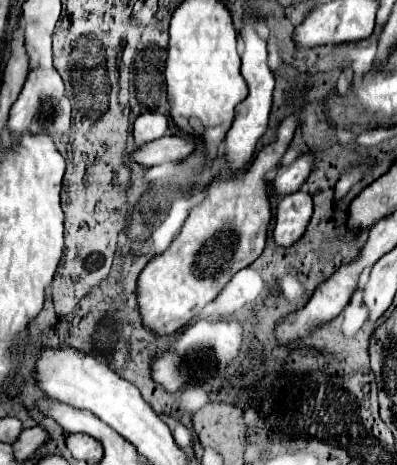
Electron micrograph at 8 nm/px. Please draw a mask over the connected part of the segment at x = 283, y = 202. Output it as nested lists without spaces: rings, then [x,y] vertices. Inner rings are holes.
[[[293,192],[281,198],[277,204],[275,226],[273,226],[275,244],[281,248],[295,244],[303,236],[311,220],[311,214],[313,214],[313,202],[309,194]]]

